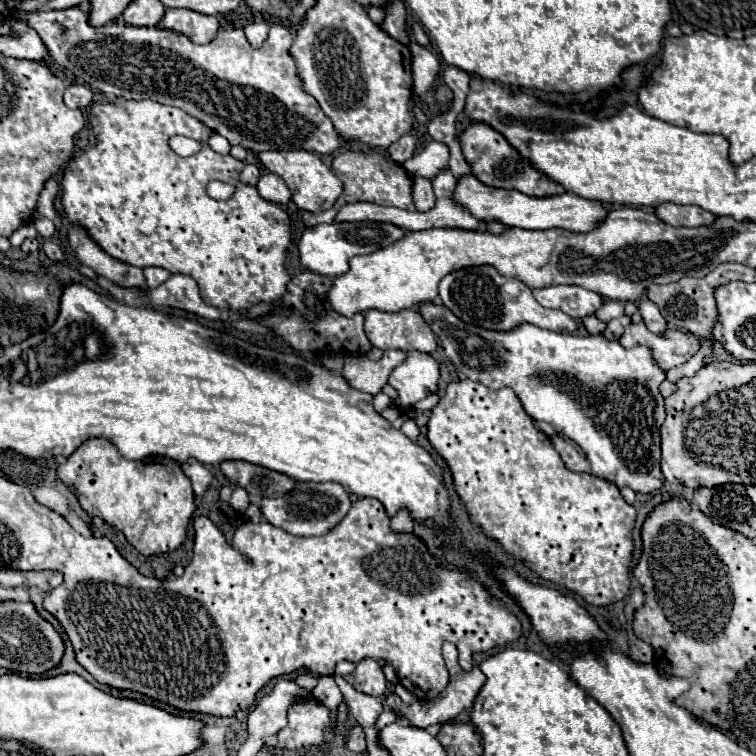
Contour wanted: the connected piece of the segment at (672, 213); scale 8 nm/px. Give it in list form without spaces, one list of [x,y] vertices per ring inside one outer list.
[[[665,202],[665,204],[659,204],[655,208],[655,214],[671,224],[671,226],[683,226],[683,228],[699,228],[699,226],[711,226],[715,224],[717,216],[699,208],[699,206],[679,206],[679,204],[671,204],[671,202]]]

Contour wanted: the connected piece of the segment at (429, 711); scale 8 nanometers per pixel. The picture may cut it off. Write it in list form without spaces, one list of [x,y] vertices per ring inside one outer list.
[[[445,642],[445,644],[443,644],[443,658],[445,658],[445,664],[447,664],[447,670],[449,670],[449,684],[447,684],[447,688],[445,688],[435,700],[431,700],[431,704],[429,704],[429,702],[423,702],[423,700],[417,700],[417,702],[411,704],[411,706],[405,706],[405,704],[401,702],[401,698],[395,696],[395,694],[391,694],[391,696],[387,698],[387,706],[399,710],[399,714],[405,716],[413,726],[427,728],[427,726],[431,726],[431,724],[441,724],[441,722],[445,722],[445,720],[453,720],[459,712],[463,712],[463,710],[467,710],[467,708],[473,706],[475,696],[479,694],[479,688],[483,688],[483,684],[485,684],[485,680],[487,680],[477,664],[473,666],[471,672],[463,672],[463,670],[459,668],[459,662],[457,662],[457,656],[453,654],[453,644],[451,644],[451,642]]]

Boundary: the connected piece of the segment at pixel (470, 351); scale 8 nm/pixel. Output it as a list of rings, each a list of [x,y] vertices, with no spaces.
[[[433,302],[419,304],[419,314],[431,324],[447,358],[457,370],[487,388],[511,388],[533,420],[549,422],[557,434],[581,446],[595,476],[605,478],[619,488],[629,486],[635,492],[655,492],[661,488],[659,428],[665,420],[665,398],[659,392],[659,384],[665,380],[665,372],[655,364],[651,348],[641,344],[623,348],[617,340],[605,340],[603,336],[559,334],[533,324],[521,324],[511,332],[491,332],[461,322],[445,306]]]

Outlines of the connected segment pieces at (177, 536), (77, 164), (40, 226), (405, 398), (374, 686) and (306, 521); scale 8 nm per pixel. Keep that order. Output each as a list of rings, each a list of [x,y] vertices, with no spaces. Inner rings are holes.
[[[105,438],[85,440],[65,464],[57,468],[57,476],[75,492],[81,508],[89,516],[99,516],[107,524],[125,534],[143,556],[163,554],[185,542],[187,526],[193,516],[191,480],[171,458],[127,460]]]
[[[115,98],[113,102],[97,102],[93,104],[91,108],[91,126],[93,126],[93,132],[95,132],[95,144],[91,144],[89,148],[85,148],[85,152],[81,156],[77,156],[75,160],[71,160],[65,170],[63,170],[63,184],[61,184],[61,200],[63,200],[63,208],[69,216],[69,220],[73,224],[81,224],[83,228],[87,228],[87,232],[93,236],[93,240],[107,252],[111,254],[113,258],[117,260],[123,260],[127,264],[133,264],[133,266],[139,266],[139,268],[147,268],[147,266],[161,266],[165,270],[169,270],[171,274],[187,274],[191,276],[197,284],[199,284],[199,290],[201,290],[201,298],[211,304],[211,306],[217,306],[217,308],[223,308],[223,310],[235,310],[235,312],[241,312],[241,310],[249,310],[253,308],[255,304],[261,304],[261,302],[275,302],[277,298],[281,298],[285,292],[287,292],[287,282],[291,280],[289,272],[285,270],[285,256],[287,256],[287,246],[291,242],[291,234],[289,234],[289,216],[285,214],[285,210],[279,206],[279,204],[273,204],[269,200],[263,200],[257,192],[255,186],[249,186],[249,184],[241,184],[239,182],[239,174],[243,170],[243,162],[241,160],[235,160],[233,156],[221,156],[217,152],[213,152],[207,142],[205,142],[205,136],[203,136],[203,124],[199,120],[195,120],[193,116],[187,116],[187,112],[183,112],[181,108],[175,108],[175,106],[163,106],[159,102],[153,102],[153,100],[141,100],[141,102],[135,102],[135,100],[125,100],[125,98]],[[175,134],[181,134],[181,136],[189,136],[189,138],[195,138],[199,142],[203,142],[203,148],[189,156],[189,158],[181,158],[177,156],[171,146],[169,146],[169,138],[175,136]],[[211,180],[221,180],[221,182],[227,182],[227,184],[233,184],[237,190],[231,198],[227,200],[213,200],[209,194],[207,194],[207,184]]]
[[[39,218],[39,220],[35,220],[33,224],[35,224],[37,232],[39,232],[43,238],[49,238],[49,236],[55,232],[55,224],[53,224],[49,218]]]
[[[411,352],[407,360],[393,368],[389,374],[389,384],[397,390],[397,398],[391,400],[393,408],[409,410],[415,402],[423,400],[429,392],[437,390],[439,364],[431,354]]]
[[[371,658],[361,660],[353,676],[355,676],[355,682],[353,682],[355,690],[371,694],[371,696],[381,696],[385,692],[387,680],[383,674],[383,666],[377,660],[371,660]]]
[[[299,482],[291,492],[279,498],[263,498],[261,512],[265,520],[293,536],[321,536],[327,534],[351,508],[349,492],[335,482]]]

